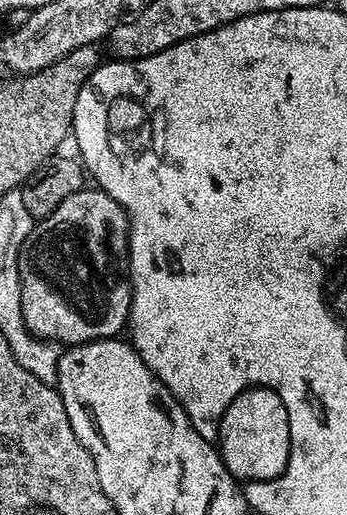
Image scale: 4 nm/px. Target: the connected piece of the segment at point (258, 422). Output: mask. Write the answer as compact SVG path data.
M256 386L239 393L220 420L218 448L233 477L246 483L263 483L285 470L292 443L289 412L281 397L270 388Z

